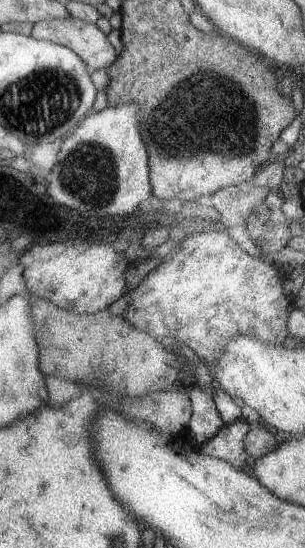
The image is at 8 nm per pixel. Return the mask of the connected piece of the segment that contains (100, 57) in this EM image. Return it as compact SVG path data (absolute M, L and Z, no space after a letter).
M72 17L35 22L29 35L68 48L92 70L106 69L116 58L107 36L94 23Z

